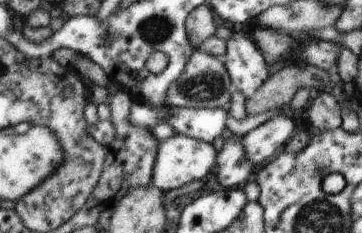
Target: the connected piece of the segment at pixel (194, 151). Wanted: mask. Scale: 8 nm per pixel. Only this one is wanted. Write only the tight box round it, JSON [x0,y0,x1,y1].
[150,135,214,191]

